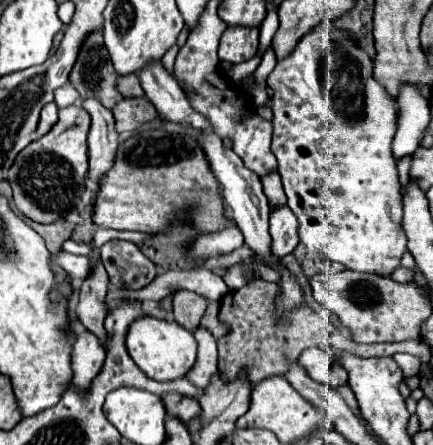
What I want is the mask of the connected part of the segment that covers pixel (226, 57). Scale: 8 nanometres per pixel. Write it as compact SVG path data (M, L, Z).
M230 26L226 28L222 40L220 40L220 60L238 64L244 60L250 60L258 52L258 28L246 28L246 26Z

